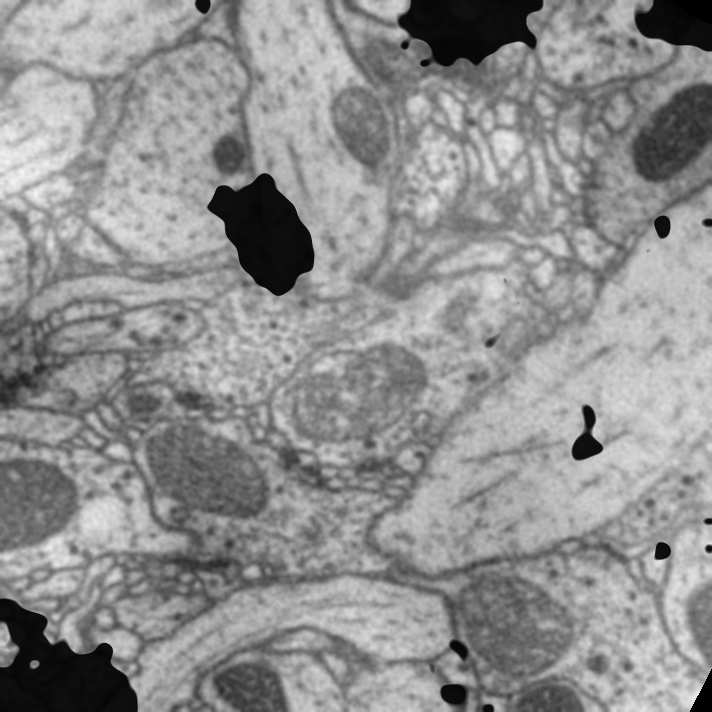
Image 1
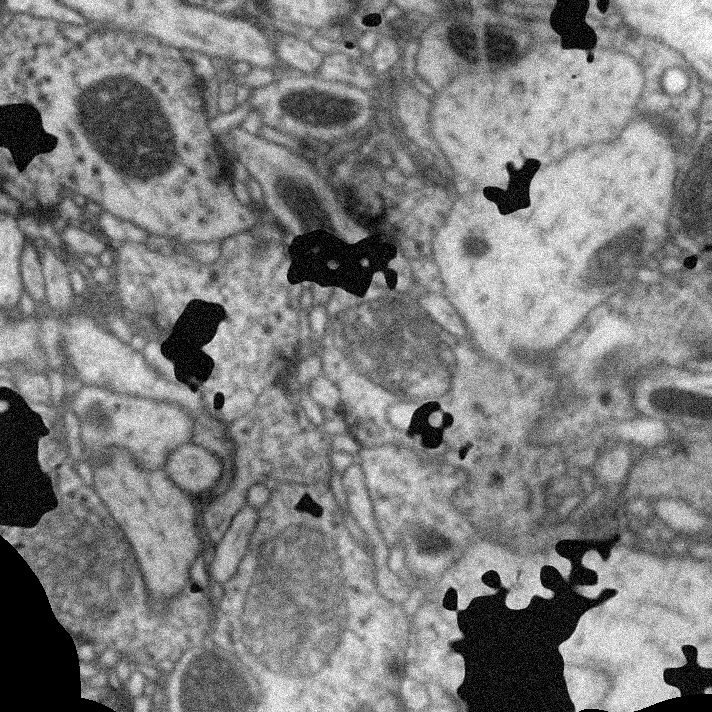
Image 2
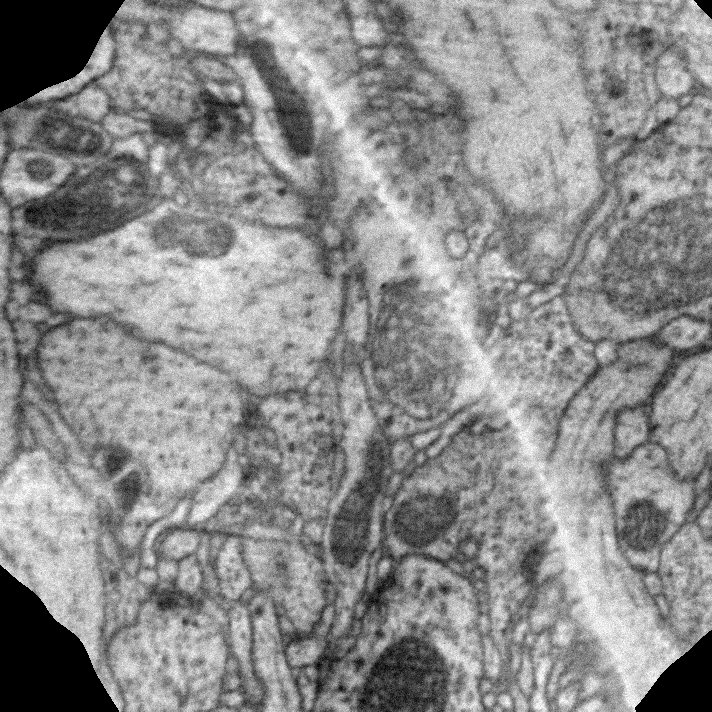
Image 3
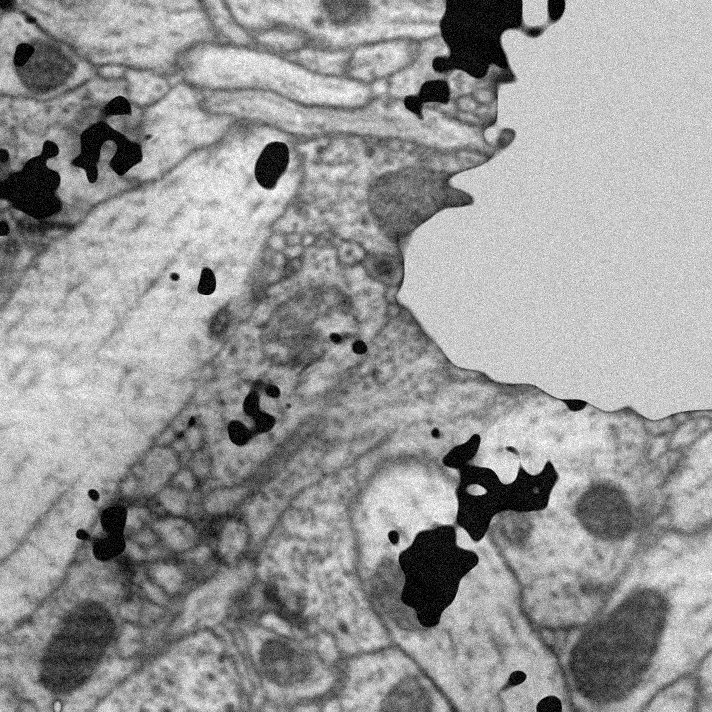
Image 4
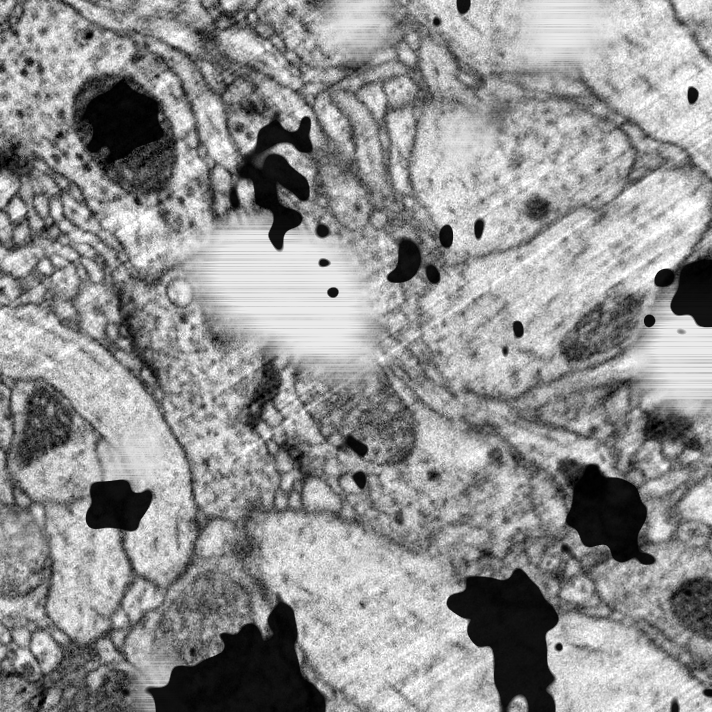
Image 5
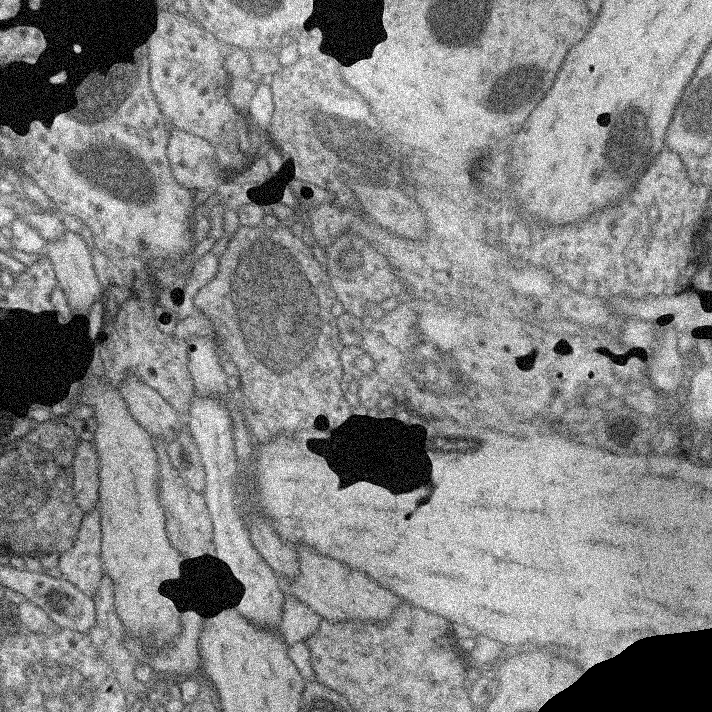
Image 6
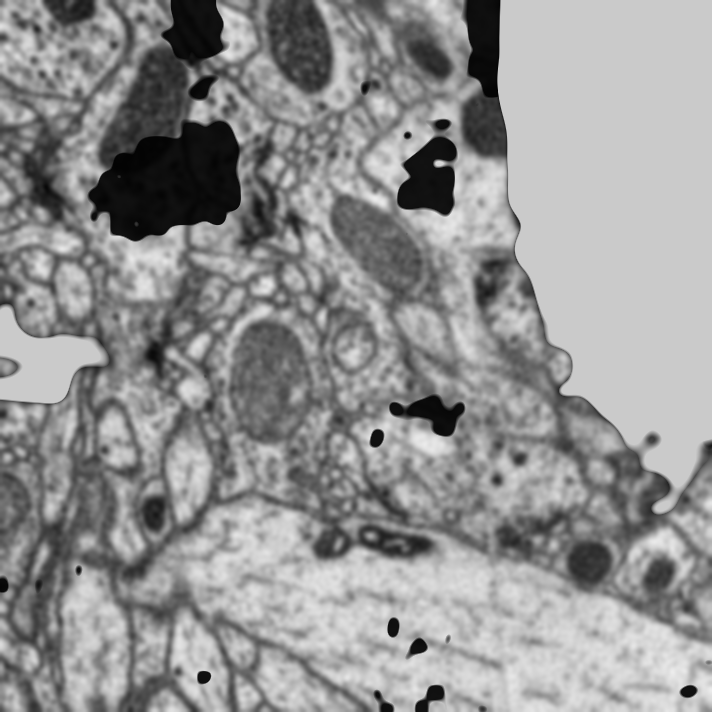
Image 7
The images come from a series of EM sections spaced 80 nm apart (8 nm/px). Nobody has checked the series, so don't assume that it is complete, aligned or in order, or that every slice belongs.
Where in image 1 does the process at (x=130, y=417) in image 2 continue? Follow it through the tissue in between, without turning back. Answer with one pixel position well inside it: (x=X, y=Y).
(x=290, y=702)

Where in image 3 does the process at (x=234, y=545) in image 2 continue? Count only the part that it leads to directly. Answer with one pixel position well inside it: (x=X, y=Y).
(x=683, y=333)

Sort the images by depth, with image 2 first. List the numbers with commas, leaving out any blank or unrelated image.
2, 3, 5, 1, 4, 6, 7

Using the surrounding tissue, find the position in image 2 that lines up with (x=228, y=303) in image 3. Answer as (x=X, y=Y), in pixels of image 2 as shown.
(x=550, y=233)

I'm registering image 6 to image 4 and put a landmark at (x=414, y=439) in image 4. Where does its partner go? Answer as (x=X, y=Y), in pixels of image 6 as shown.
(x=480, y=219)

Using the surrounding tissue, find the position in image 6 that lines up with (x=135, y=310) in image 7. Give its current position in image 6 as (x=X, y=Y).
(x=135, y=257)

